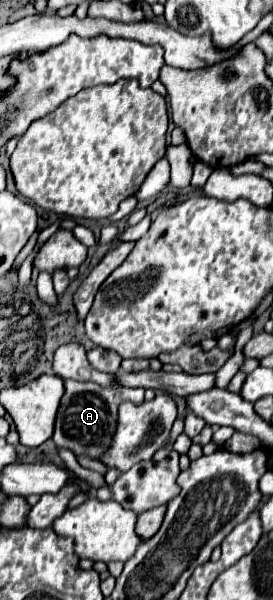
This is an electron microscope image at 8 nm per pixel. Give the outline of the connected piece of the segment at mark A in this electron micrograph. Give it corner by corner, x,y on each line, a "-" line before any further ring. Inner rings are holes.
64,382
66,392
60,402
60,410
56,414
56,430
54,430
54,444
58,448
68,448
76,456
90,456
100,458
112,446
116,424
118,424
118,406
126,400
134,404
144,402
144,388
126,388
126,386
110,386
100,388
94,382

